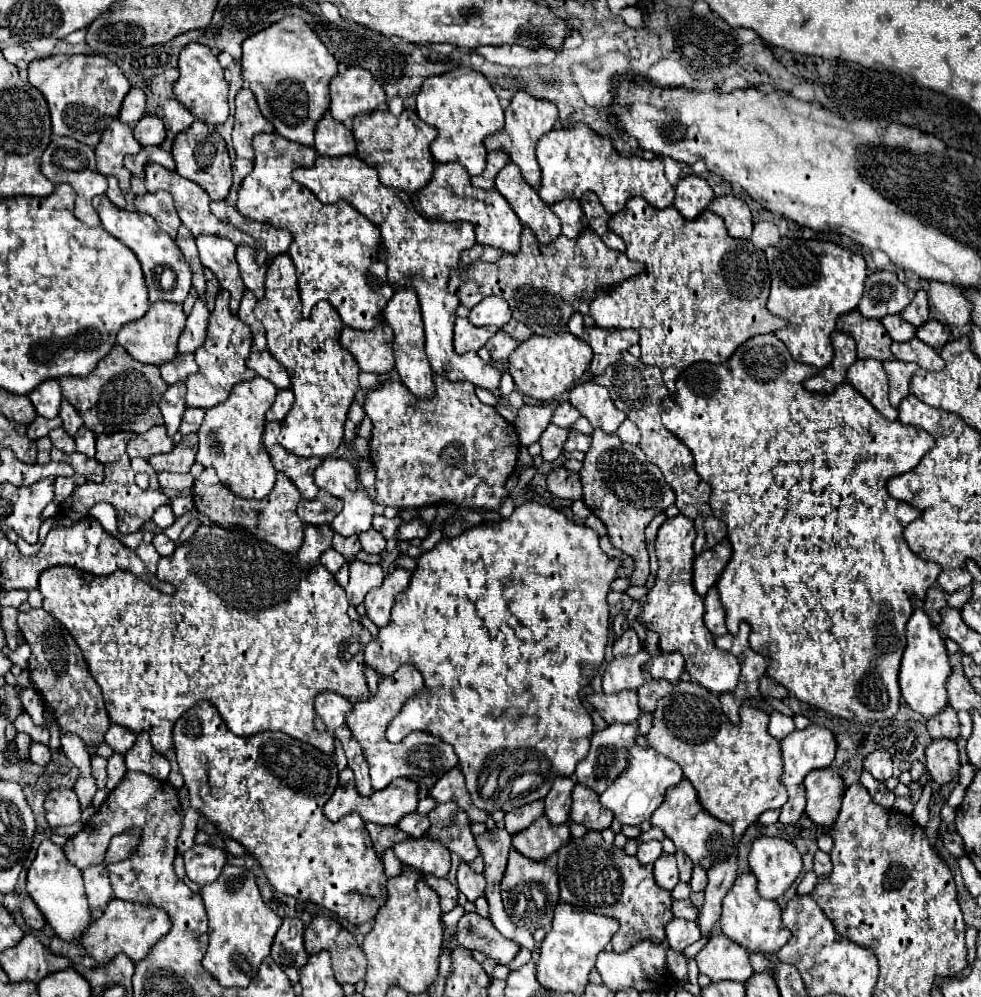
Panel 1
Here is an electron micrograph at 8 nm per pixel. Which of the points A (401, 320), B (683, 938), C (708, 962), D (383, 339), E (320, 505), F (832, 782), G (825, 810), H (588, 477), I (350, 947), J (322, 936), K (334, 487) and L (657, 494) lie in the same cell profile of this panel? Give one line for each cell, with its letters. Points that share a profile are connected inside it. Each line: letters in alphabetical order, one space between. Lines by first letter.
A
B
C
D
E
F G
H L
I J
K

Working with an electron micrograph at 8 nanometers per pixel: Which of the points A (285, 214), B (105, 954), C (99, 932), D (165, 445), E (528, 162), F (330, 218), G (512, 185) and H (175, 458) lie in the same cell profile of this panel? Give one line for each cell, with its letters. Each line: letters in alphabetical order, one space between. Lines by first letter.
A F
B C
D
E
G
H

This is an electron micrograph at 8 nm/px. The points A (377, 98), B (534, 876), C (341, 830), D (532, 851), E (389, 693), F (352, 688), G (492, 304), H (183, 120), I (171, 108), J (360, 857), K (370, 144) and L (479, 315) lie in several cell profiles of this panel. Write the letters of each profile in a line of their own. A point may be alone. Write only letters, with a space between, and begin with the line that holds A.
A
B
C J
D
E
F
G L
H I
K

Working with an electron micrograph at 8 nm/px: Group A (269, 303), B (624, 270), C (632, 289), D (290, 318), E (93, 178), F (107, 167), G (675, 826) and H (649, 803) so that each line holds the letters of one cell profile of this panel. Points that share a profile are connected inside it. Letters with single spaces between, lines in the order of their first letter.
A D
B
C
E
F
G
H

